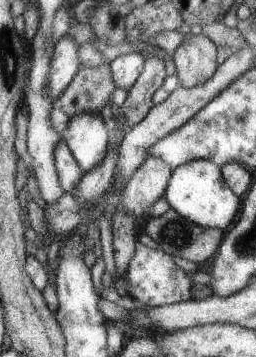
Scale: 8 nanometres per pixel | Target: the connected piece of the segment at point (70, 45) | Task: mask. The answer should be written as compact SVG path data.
M65 35L53 46L53 60L47 81L49 96L58 99L80 70L79 46L72 37Z

